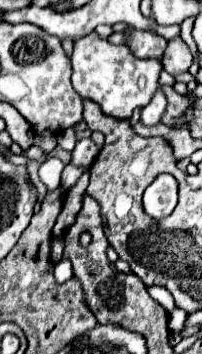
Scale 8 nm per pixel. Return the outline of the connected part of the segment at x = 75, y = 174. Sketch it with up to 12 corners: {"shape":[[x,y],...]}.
{"shape":[[65,165],[61,185],[71,189],[87,169]]}

